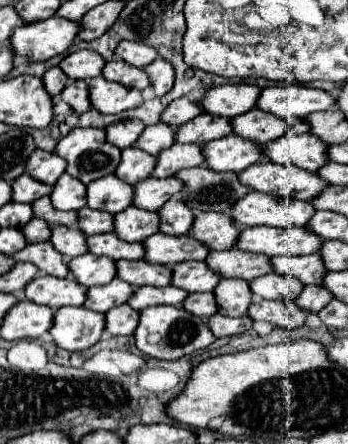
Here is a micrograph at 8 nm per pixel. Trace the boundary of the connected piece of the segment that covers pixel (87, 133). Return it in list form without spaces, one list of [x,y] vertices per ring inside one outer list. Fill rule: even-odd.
[[[73,128],[59,140],[55,154],[65,158],[65,172],[83,184],[113,174],[121,158],[121,150],[105,142],[101,128]]]

